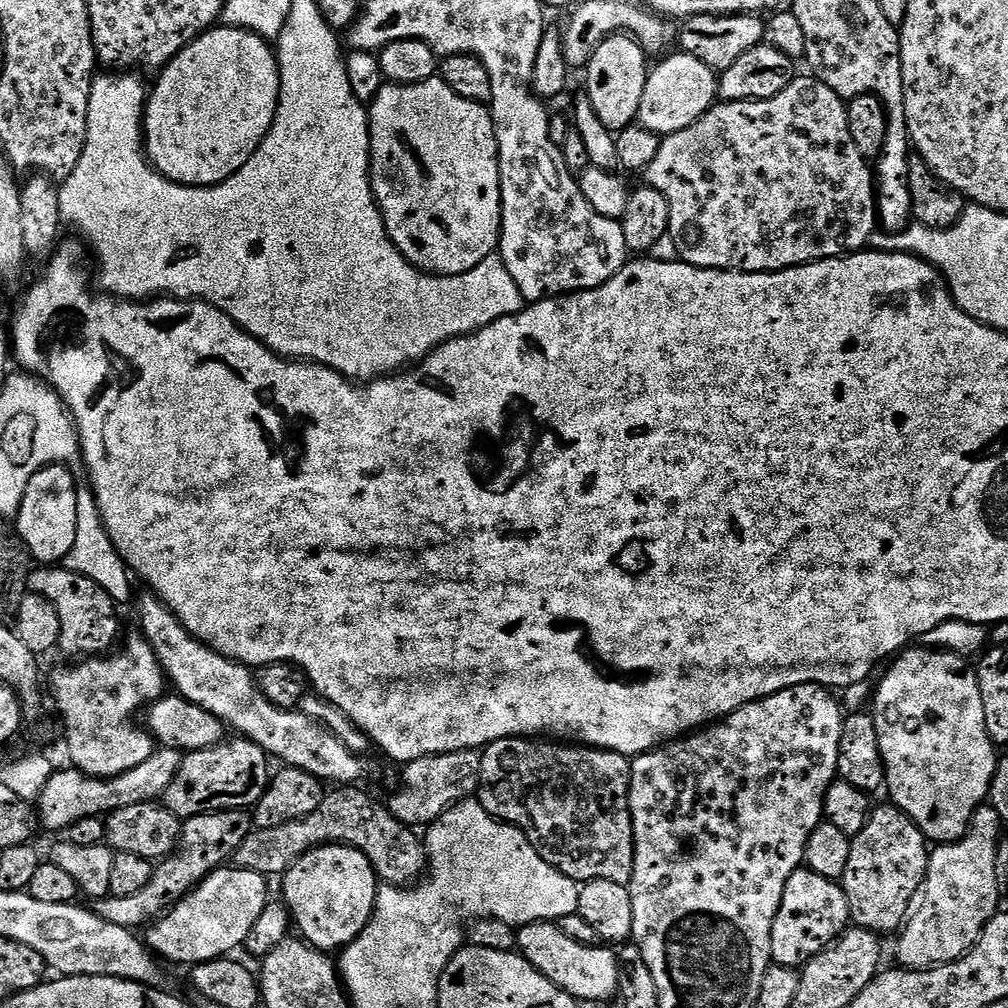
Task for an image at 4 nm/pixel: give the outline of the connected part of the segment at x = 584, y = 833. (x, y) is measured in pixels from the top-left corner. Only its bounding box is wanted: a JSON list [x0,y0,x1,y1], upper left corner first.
[475,736,634,885]

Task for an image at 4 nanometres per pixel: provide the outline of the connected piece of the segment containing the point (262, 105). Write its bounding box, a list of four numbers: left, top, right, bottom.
[146,26,280,188]

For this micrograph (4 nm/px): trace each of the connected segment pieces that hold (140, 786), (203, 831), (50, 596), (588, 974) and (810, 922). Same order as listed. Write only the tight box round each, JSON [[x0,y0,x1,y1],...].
[[38,746,181,833],[90,808,253,930],[28,566,120,658],[516,923,622,1000],[772,866,850,969]]

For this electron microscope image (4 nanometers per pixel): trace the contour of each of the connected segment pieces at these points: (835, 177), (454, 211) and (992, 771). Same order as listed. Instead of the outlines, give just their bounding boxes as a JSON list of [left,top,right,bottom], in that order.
[[646,74,878,272],[370,78,500,276],[874,646,998,841]]

